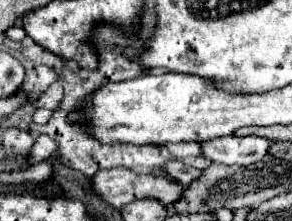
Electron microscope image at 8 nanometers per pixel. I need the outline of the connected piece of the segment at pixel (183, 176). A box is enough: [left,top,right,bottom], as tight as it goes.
[165,162,201,186]

